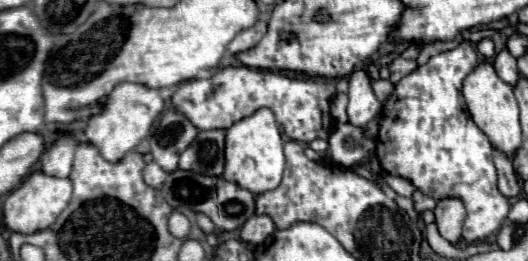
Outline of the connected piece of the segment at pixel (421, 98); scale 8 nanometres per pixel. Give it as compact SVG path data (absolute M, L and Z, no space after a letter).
M464 40L454 50L432 56L424 66L404 76L384 102L380 132L376 136L376 156L388 174L410 180L420 192L440 200L440 196L460 196L466 204L462 236L480 242L494 236L508 220L510 204L498 190L498 174L492 162L492 146L486 134L474 124L462 102L462 82L478 64L478 50Z

